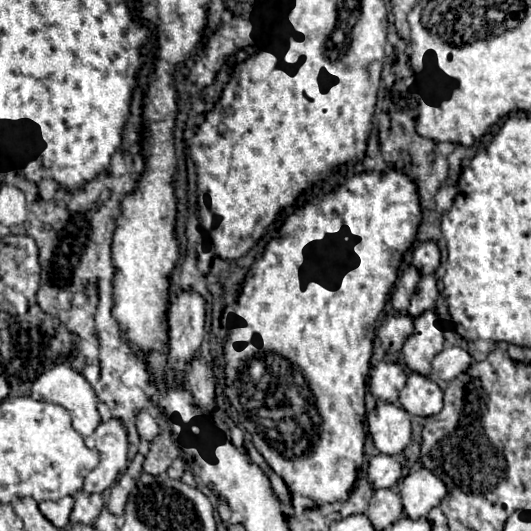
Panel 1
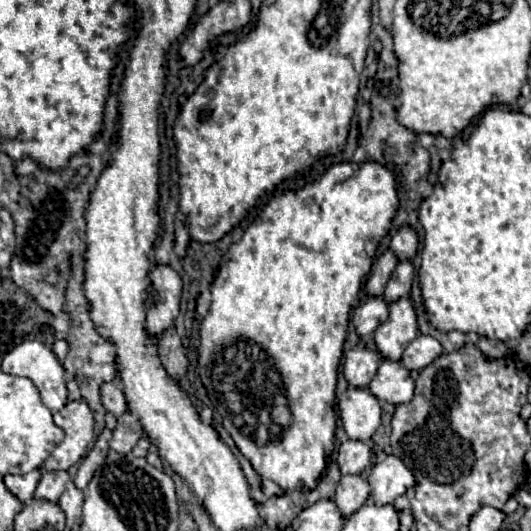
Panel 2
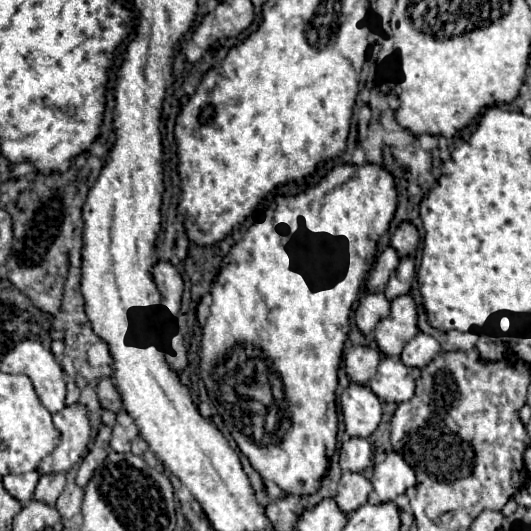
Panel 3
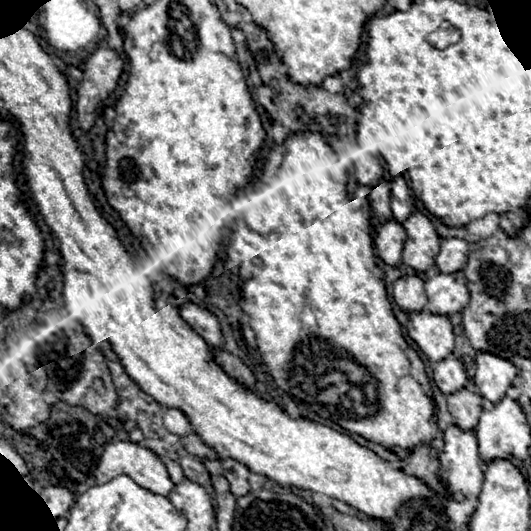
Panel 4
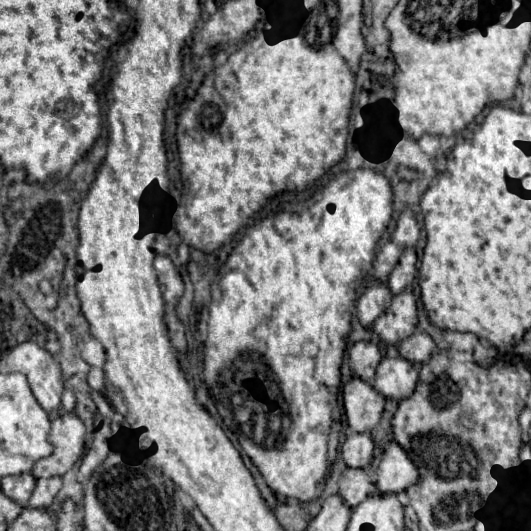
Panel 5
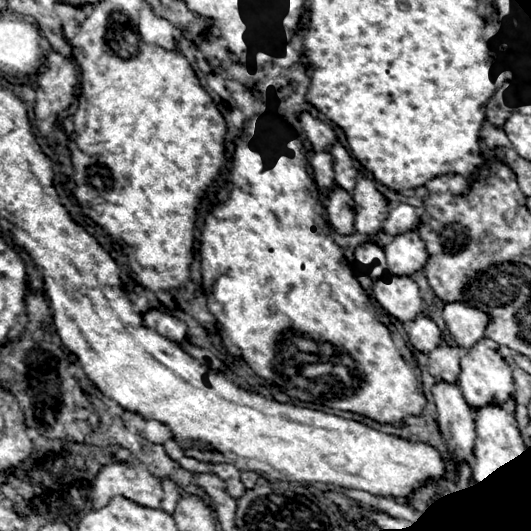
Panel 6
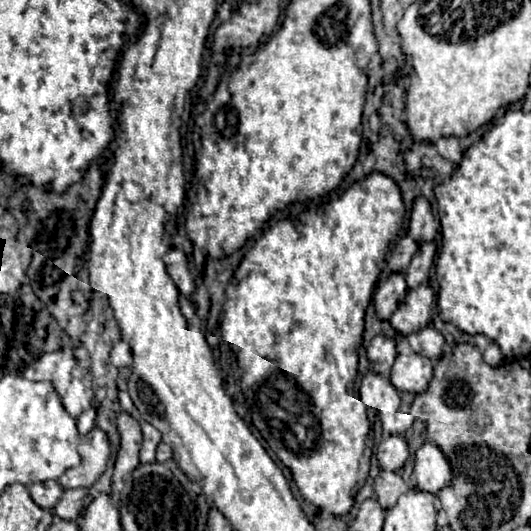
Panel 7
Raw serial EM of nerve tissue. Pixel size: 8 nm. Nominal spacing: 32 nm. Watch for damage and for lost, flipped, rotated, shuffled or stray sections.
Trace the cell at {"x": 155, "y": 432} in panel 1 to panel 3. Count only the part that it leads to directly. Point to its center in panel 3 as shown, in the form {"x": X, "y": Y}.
{"x": 110, "y": 399}

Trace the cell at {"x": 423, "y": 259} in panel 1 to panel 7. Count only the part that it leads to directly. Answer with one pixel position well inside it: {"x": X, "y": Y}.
{"x": 423, "y": 228}

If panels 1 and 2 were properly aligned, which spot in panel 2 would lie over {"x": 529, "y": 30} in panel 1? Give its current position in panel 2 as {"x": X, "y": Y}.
{"x": 515, "y": 24}

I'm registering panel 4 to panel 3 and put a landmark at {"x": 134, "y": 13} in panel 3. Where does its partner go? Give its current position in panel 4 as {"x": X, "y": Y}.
{"x": 13, "y": 119}

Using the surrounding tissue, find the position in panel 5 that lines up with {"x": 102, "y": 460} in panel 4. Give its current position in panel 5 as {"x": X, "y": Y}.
{"x": 13, "y": 351}

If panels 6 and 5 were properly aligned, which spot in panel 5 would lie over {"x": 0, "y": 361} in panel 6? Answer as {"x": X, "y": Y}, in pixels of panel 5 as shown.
{"x": 16, "y": 196}

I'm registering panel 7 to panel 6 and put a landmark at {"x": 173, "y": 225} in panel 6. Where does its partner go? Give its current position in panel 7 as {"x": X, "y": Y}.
{"x": 251, "y": 202}

